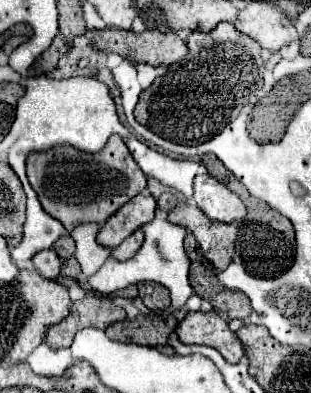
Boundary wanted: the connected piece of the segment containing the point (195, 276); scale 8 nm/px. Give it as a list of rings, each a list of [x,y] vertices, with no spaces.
[[[192,233],[186,235],[184,245],[186,245],[186,253],[192,261],[190,283],[192,283],[192,289],[196,291],[196,295],[208,299],[216,311],[226,313],[230,319],[238,317],[248,323],[250,321],[248,317],[252,313],[250,299],[244,293],[232,291],[218,281],[218,269],[202,257],[202,251]]]

